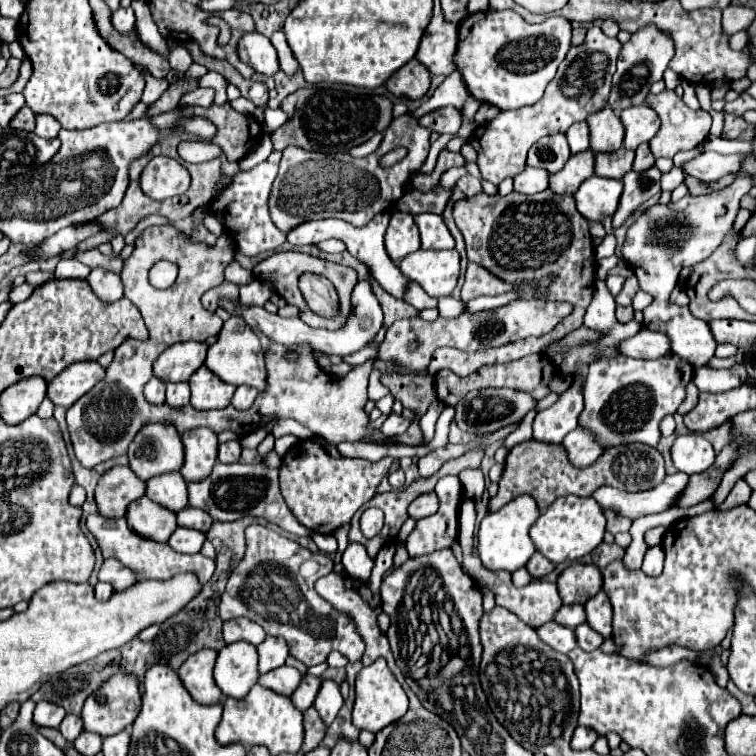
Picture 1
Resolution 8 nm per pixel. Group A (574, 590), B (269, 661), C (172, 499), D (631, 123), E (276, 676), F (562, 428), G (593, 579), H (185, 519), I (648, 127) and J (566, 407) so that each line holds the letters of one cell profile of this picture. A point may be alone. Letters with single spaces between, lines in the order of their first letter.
A G
B
C
D I
E
F J
H

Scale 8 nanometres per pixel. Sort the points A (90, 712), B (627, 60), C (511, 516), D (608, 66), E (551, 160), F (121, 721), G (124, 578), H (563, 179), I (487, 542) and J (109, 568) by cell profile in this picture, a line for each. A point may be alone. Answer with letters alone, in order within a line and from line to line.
A F
B
C I
D
E
G J
H

